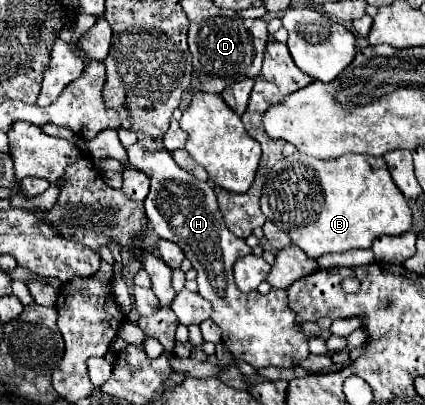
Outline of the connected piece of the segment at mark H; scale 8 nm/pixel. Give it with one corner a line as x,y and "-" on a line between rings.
141,144
127,148
129,164
145,172
151,180
151,190
145,198
145,212
151,228
159,238
177,242
197,270
199,294
213,304
211,320
223,330
223,344
237,360
253,368
291,368
309,356
307,340
319,332
311,322
295,326
295,312
289,308
287,292
272,288
267,296
257,290
248,294
239,292
231,276
231,262
239,258
239,250
251,250
243,238
237,238
225,226
217,196
207,182
197,180
191,172
179,168
165,148
151,150

